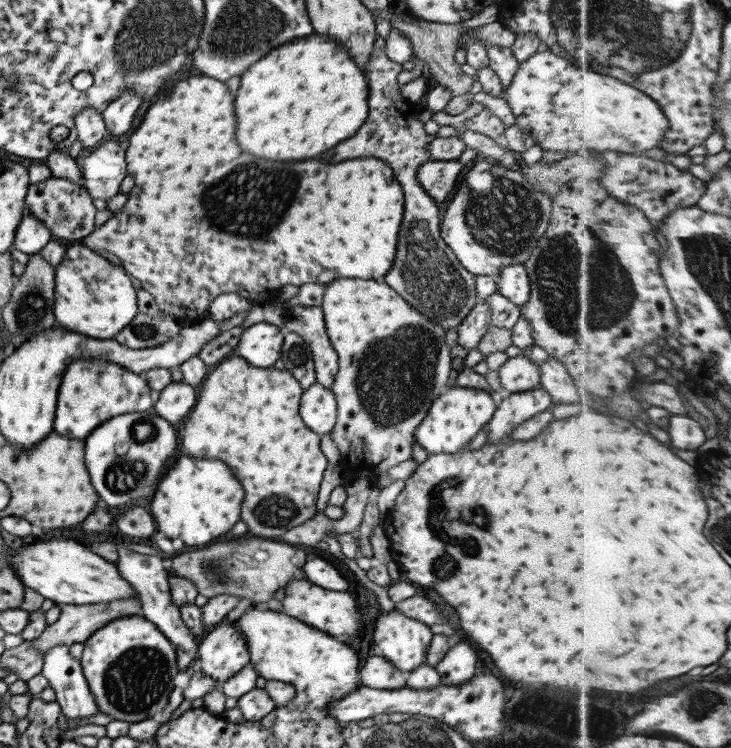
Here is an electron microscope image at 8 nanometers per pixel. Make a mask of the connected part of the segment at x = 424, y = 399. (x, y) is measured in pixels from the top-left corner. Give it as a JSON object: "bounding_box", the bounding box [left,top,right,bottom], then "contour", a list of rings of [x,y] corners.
{"bounding_box":[323,280,451,484],"contour":[[[335,280],[329,282],[323,294],[323,320],[325,320],[325,332],[328,336],[331,348],[337,352],[337,372],[334,376],[330,390],[334,394],[336,400],[336,419],[333,428],[330,430],[329,436],[333,440],[333,445],[337,447],[340,456],[341,484],[353,482],[358,479],[374,479],[379,472],[386,471],[391,466],[409,460],[412,455],[411,444],[414,440],[415,427],[423,420],[428,411],[429,405],[445,390],[445,384],[449,380],[449,372],[451,372],[451,356],[449,355],[449,347],[445,344],[445,332],[440,326],[427,320],[421,314],[417,314],[407,302],[403,302],[387,284],[379,284],[375,280]]]}

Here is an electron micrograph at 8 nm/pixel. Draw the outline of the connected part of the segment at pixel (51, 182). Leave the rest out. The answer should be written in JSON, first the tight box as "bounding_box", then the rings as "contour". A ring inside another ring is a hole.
{"bounding_box":[25,176,96,243],"contour":[[[49,176],[38,184],[29,184],[25,194],[25,212],[40,220],[50,235],[65,239],[69,243],[79,242],[93,230],[93,216],[96,212],[92,199],[79,184],[67,179]]]}

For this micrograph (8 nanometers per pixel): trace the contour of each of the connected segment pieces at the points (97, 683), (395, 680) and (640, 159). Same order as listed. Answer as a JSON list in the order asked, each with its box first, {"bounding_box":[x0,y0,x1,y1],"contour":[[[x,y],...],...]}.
[{"bounding_box":[79,614,178,723],"contour":[[[141,614],[116,618],[95,630],[82,644],[79,664],[88,690],[97,703],[99,713],[111,716],[112,720],[129,723],[160,716],[167,705],[167,696],[174,689],[173,679],[178,672],[178,667],[176,650],[154,624]]]},{"bounding_box":[360,654,407,690],"contour":[[[378,654],[360,664],[361,684],[375,690],[399,690],[406,687],[407,675],[399,672]]]},{"bounding_box":[601,156,708,230],"contour":[[[621,156],[617,166],[611,166],[605,176],[601,178],[601,186],[608,190],[615,198],[620,201],[625,200],[632,206],[637,206],[643,211],[651,222],[655,222],[656,230],[669,213],[681,208],[696,206],[705,195],[708,183],[699,180],[687,170],[679,170],[677,166],[667,161],[659,161],[647,156]]]}]

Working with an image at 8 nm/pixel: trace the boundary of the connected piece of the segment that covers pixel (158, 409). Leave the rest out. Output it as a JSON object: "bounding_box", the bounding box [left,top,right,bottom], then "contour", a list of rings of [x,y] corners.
{"bounding_box":[151,380,195,424],"contour":[[[182,380],[171,382],[159,391],[157,401],[152,404],[151,409],[157,416],[173,424],[186,418],[195,400],[195,392],[191,385]]]}

